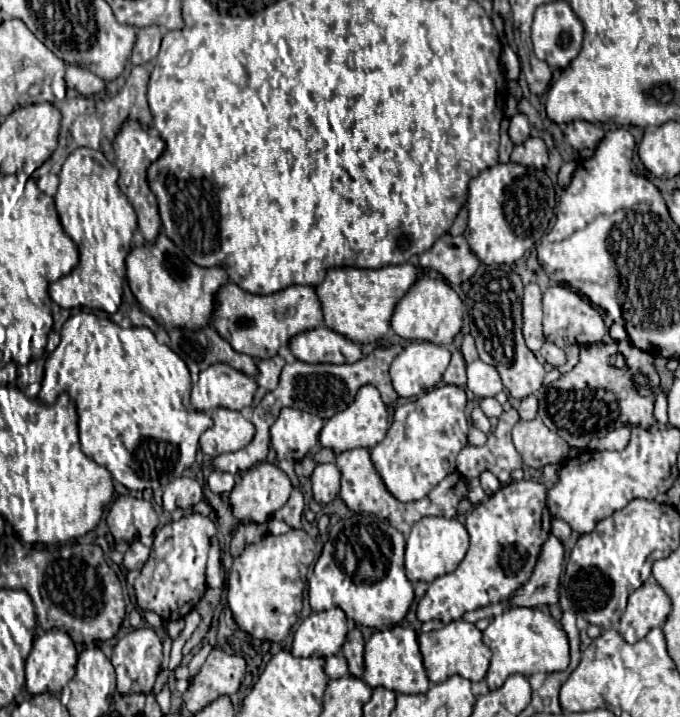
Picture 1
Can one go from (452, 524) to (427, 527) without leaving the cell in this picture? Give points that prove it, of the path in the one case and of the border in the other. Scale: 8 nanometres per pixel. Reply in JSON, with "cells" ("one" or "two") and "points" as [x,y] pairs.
{"cells":"one","points":[[440,525]]}

